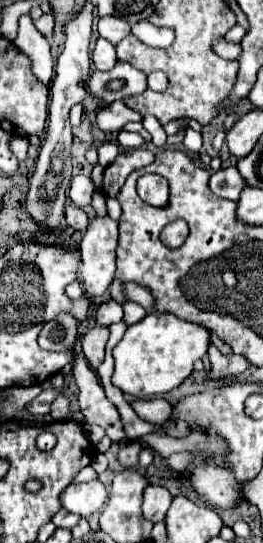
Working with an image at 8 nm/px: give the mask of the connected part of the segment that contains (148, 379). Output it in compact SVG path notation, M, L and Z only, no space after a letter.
M150 312L140 322L132 324L124 338L114 348L114 376L112 382L122 392L136 398L154 398L180 386L190 374L196 360L200 360L210 346L210 332L194 322L182 320L172 312Z

